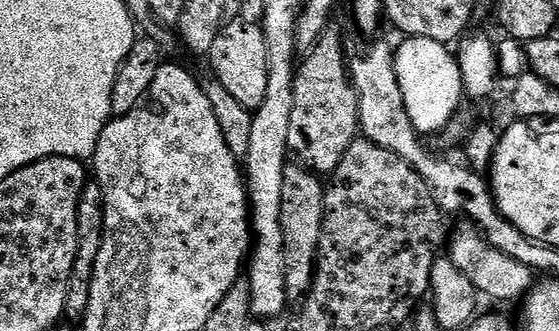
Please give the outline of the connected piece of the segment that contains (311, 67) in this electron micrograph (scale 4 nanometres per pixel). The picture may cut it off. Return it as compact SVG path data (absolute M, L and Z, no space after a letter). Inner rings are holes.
M327 28L314 49L301 57L294 73L292 123L288 129L290 156L315 174L334 172L346 147L360 136L358 95L348 79L348 52L342 49L342 36L336 28Z

